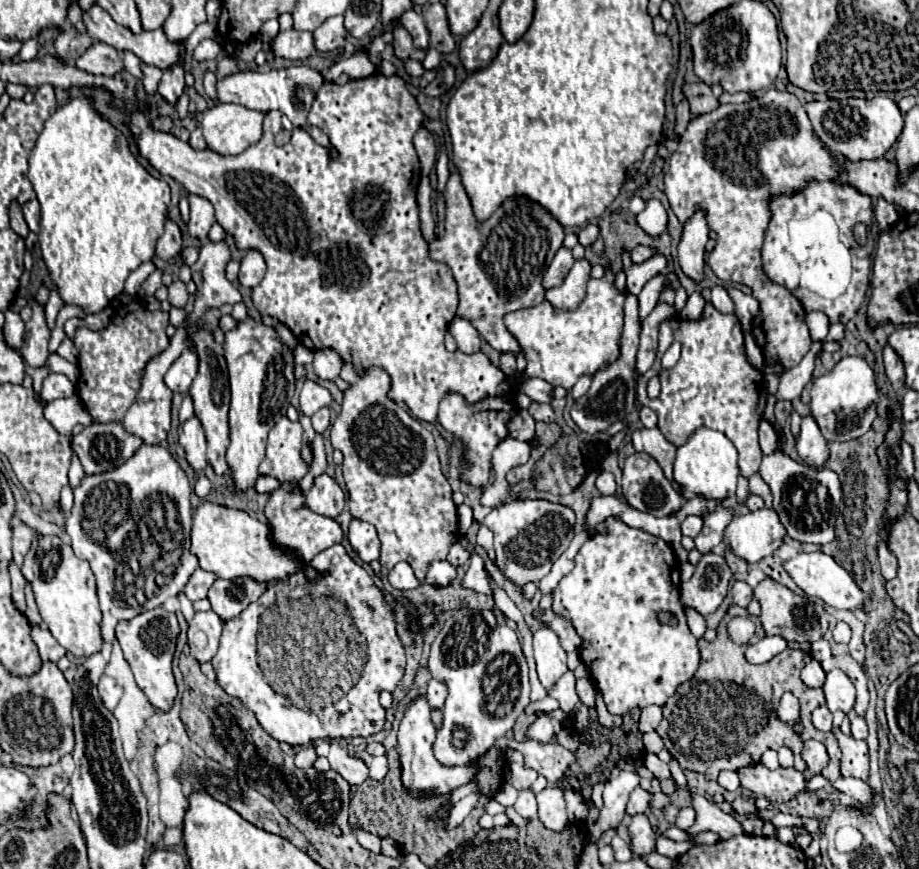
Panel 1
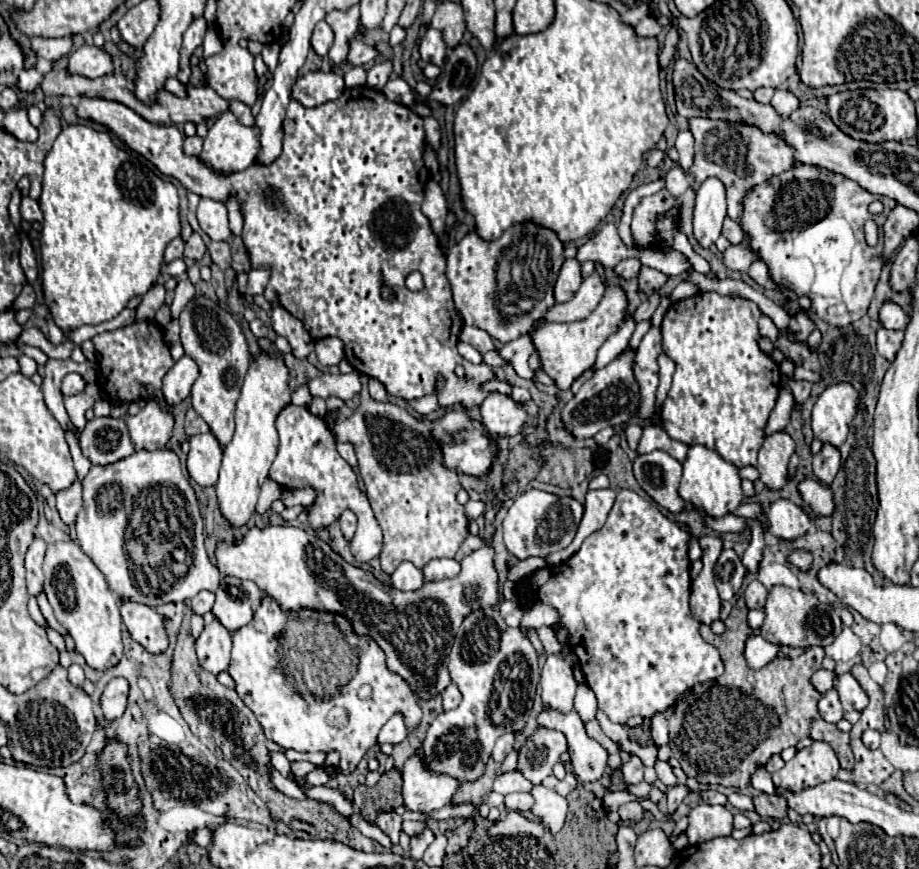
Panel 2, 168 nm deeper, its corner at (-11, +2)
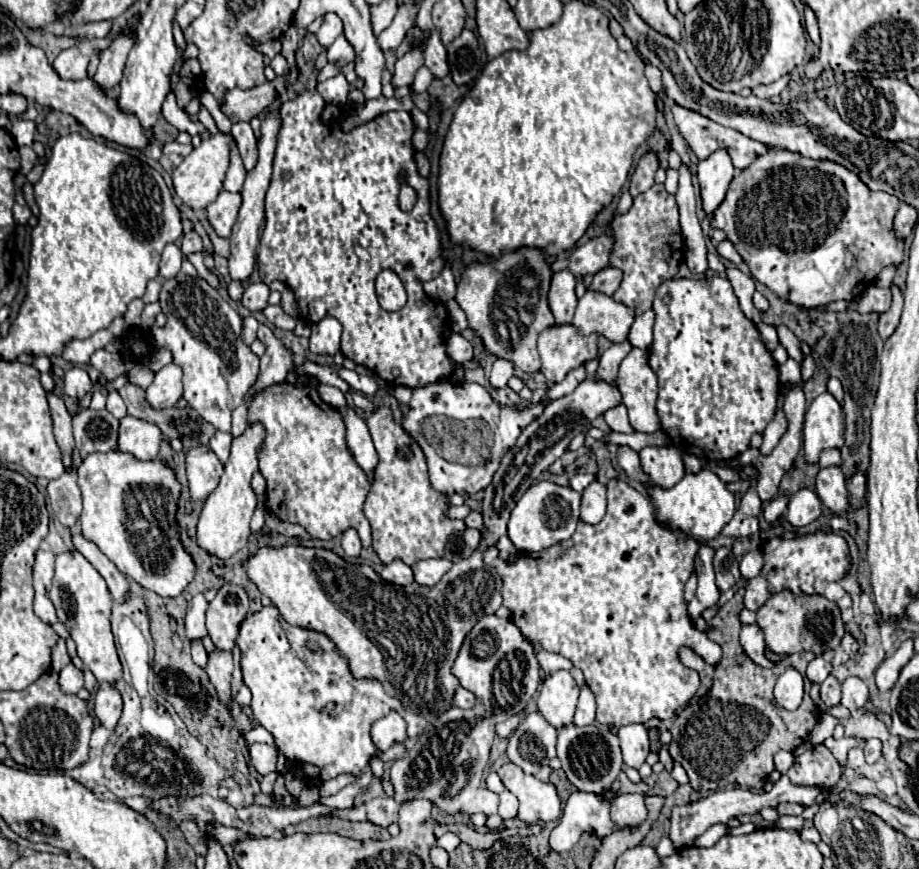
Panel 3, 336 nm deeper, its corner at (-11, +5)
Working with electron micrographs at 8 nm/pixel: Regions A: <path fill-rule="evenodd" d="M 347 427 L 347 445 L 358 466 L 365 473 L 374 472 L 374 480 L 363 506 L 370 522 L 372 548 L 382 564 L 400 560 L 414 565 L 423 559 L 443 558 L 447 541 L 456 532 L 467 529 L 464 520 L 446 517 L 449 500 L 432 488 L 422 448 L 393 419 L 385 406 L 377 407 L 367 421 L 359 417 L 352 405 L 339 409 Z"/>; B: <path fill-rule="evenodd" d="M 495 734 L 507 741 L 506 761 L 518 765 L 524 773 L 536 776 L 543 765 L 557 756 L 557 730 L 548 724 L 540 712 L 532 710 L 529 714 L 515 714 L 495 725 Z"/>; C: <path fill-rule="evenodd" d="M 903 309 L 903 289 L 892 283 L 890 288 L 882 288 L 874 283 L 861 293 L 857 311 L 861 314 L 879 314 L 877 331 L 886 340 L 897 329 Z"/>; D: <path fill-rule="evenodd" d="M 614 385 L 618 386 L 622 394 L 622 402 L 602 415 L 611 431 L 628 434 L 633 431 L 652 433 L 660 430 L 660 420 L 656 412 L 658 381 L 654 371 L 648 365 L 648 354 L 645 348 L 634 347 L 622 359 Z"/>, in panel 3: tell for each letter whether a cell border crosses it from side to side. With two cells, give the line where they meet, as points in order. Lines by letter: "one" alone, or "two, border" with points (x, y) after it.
A: two, border (366, 421), (371, 441), (378, 455), (378, 462), (374, 471)
B: two, border (524, 714), (515, 727), (506, 740)
C: two, border (890, 288), (891, 301), (889, 306), (879, 314)
D: two, border (621, 403), (626, 408), (629, 424), (635, 430)

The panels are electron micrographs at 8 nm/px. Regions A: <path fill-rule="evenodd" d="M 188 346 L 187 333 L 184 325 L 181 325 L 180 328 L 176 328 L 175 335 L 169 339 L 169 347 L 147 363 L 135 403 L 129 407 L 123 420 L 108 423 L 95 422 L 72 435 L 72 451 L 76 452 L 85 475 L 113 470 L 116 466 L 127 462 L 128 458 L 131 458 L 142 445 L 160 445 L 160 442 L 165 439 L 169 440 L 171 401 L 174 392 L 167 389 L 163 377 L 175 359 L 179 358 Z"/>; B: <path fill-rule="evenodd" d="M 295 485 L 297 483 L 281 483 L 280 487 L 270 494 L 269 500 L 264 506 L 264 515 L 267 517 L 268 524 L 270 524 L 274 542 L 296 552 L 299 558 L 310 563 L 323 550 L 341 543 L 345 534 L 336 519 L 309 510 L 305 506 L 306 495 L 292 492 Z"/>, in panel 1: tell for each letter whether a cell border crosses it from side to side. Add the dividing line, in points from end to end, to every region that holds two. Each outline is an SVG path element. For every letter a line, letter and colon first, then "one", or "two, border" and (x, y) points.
A: two, border (120, 421), (122, 427), (136, 436), (143, 444)
B: one

